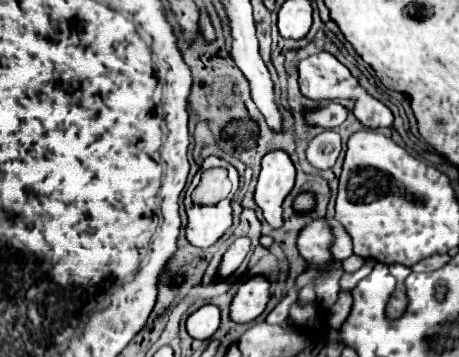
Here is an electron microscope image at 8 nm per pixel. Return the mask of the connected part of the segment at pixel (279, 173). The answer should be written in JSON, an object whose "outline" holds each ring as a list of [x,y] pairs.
{"outline":[[[276,150],[262,158],[254,200],[272,228],[282,226],[282,202],[294,186],[294,166],[286,152]]]}

